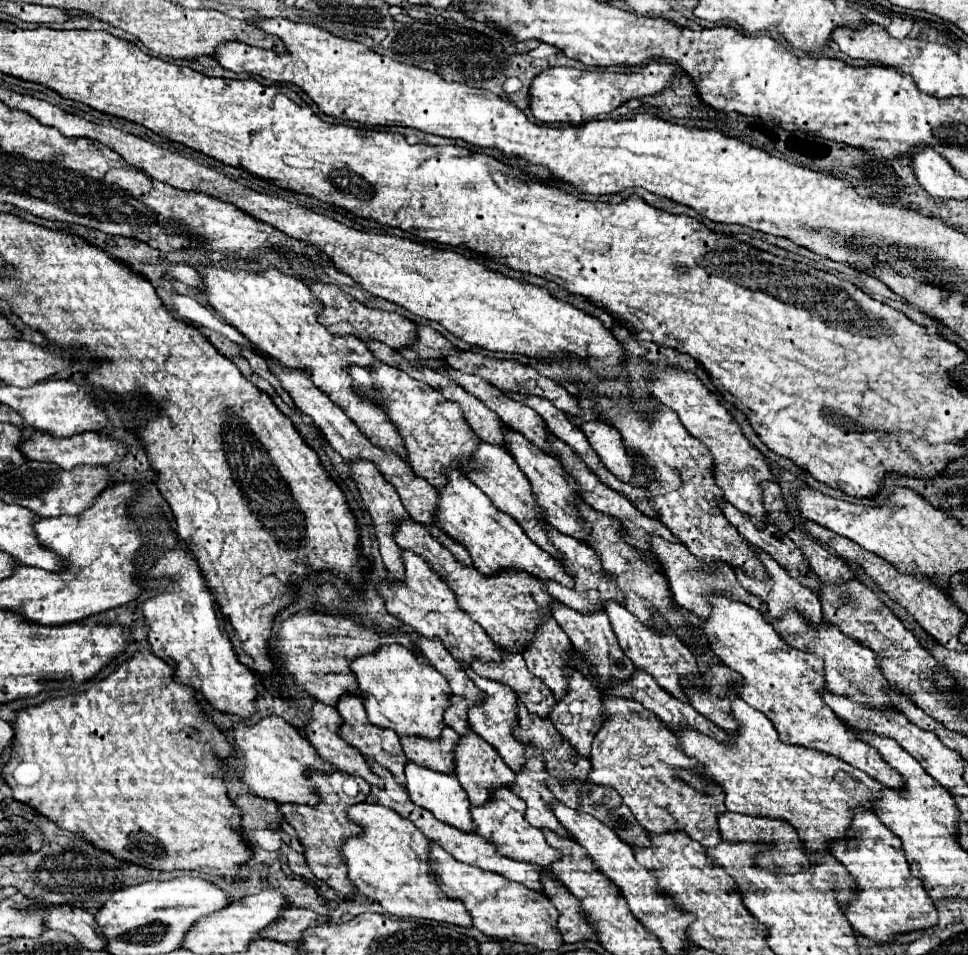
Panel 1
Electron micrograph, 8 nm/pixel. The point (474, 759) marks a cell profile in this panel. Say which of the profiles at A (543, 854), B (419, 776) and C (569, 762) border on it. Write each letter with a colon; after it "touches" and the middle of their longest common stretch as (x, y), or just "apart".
A: touches (489, 794)
B: touches (462, 788)
C: apart

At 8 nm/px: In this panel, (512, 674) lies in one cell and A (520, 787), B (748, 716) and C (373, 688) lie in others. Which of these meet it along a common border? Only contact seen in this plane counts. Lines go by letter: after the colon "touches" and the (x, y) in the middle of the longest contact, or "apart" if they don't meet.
A: apart
B: apart
C: apart

